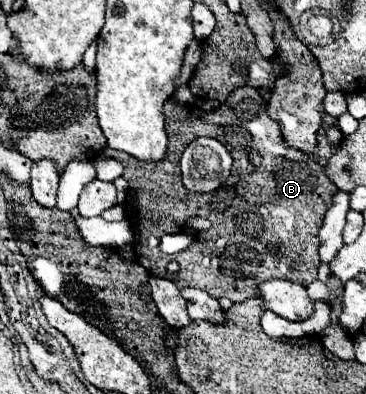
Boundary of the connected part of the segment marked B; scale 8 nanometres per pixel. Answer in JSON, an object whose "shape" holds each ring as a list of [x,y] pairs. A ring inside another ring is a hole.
{"shape":[[[248,86],[238,88],[214,112],[202,112],[198,104],[176,104],[168,100],[164,116],[168,150],[162,160],[139,161],[126,152],[110,150],[110,146],[104,146],[100,154],[124,166],[122,176],[130,184],[124,210],[134,230],[138,264],[154,276],[172,280],[180,288],[200,288],[216,300],[228,298],[232,302],[254,298],[254,286],[268,278],[286,278],[302,286],[312,284],[318,278],[320,266],[318,230],[322,228],[326,210],[332,206],[332,196],[338,188],[326,178],[324,166],[314,162],[308,154],[302,154],[302,150],[290,150],[290,146],[282,142],[282,132],[266,114],[266,102],[260,92]],[[198,136],[212,136],[220,142],[228,142],[230,156],[234,158],[230,180],[214,194],[190,194],[182,186],[178,174],[182,150]],[[254,146],[258,146],[264,158],[258,168],[248,162],[248,154]],[[192,216],[208,218],[212,228],[194,234],[194,242],[186,250],[164,254],[160,250],[160,238],[164,234],[186,232],[186,220]],[[172,260],[180,264],[176,276],[166,272]]]}

